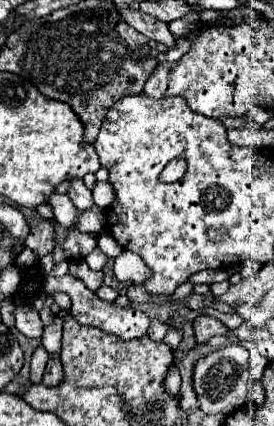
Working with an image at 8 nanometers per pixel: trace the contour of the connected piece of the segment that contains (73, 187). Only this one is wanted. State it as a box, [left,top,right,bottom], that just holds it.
[66,178,94,210]

